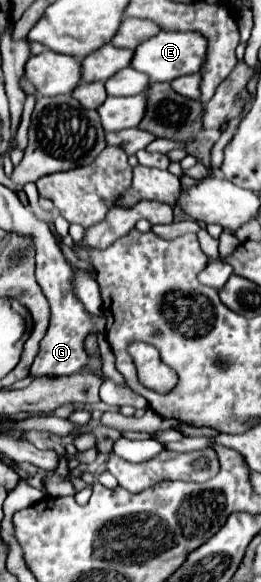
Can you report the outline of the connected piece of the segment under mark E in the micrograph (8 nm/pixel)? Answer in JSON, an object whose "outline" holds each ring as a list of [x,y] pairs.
{"outline":[[[159,32],[137,46],[131,66],[151,76],[153,82],[171,82],[173,78],[199,72],[201,64],[205,62],[205,52],[207,40],[201,36],[201,32]]]}

